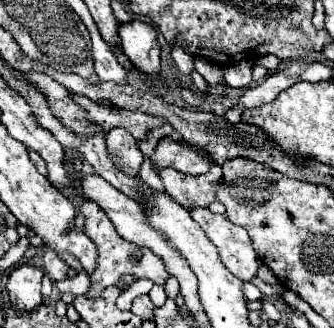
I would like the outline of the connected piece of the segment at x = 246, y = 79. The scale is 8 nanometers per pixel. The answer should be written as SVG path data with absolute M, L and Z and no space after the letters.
M240 61L224 69L224 81L228 87L250 87L252 85L252 63Z

